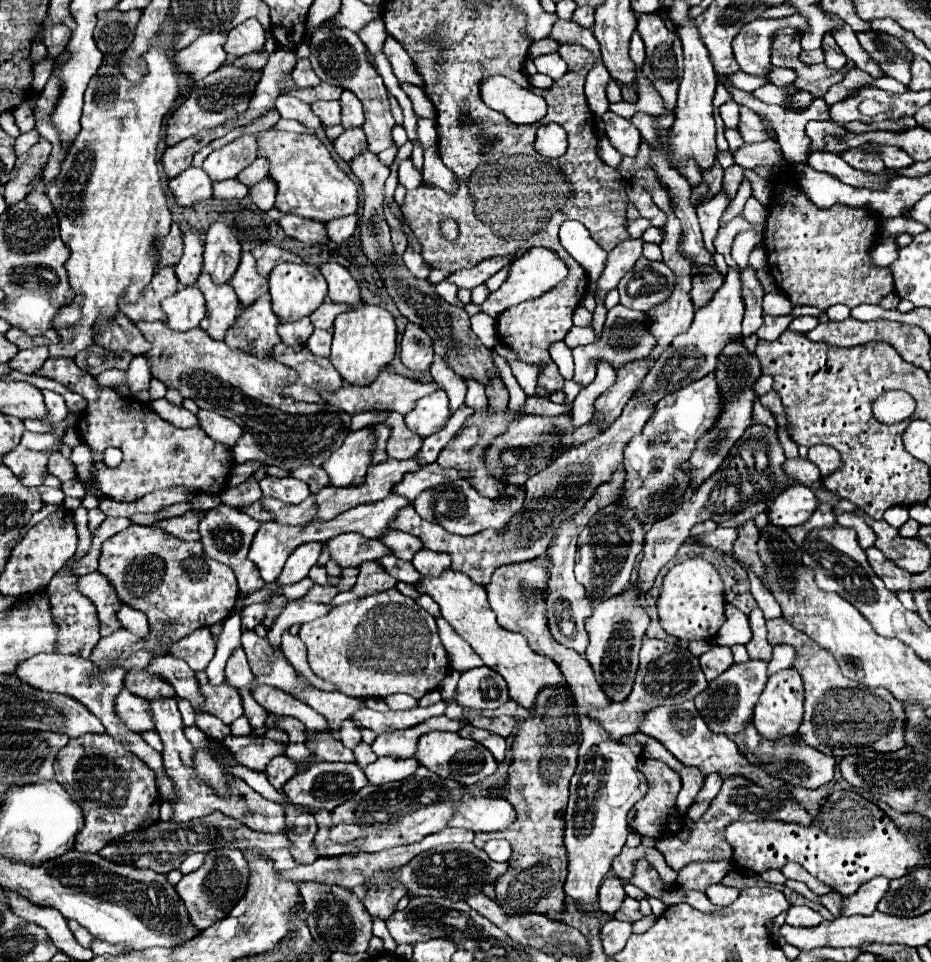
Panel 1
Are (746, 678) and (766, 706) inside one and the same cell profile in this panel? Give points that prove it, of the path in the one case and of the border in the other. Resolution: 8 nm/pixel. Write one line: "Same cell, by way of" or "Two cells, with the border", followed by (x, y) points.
Two cells, with the border (769, 677), (766, 687), (762, 694), (760, 694), (760, 698), (758, 698), (753, 711), (753, 721), (756, 730), (760, 733)

